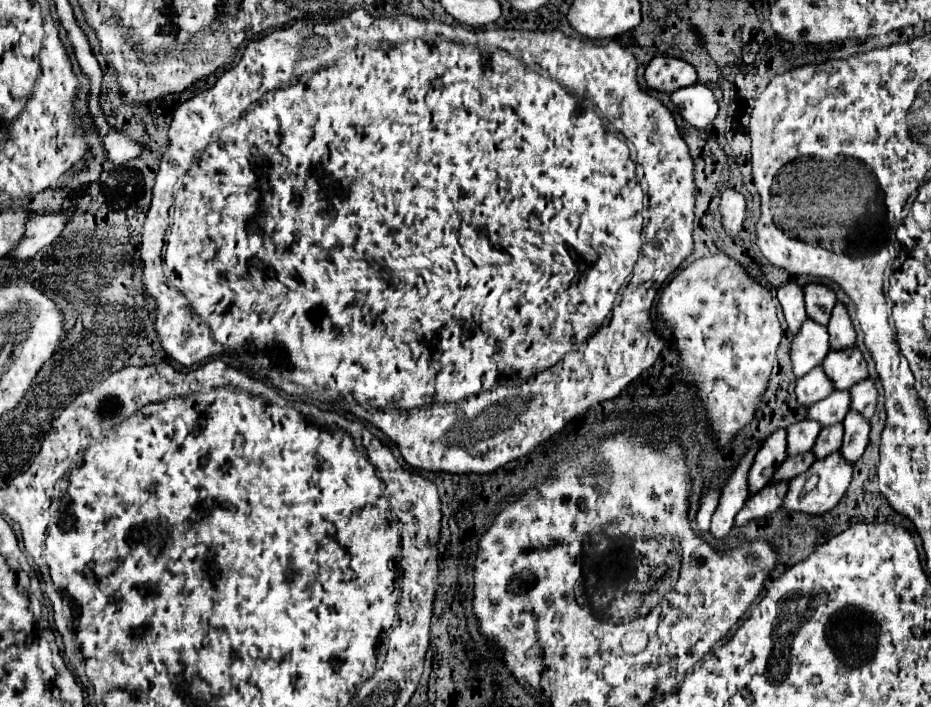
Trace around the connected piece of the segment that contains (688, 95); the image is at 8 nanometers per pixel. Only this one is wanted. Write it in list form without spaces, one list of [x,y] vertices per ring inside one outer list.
[[[704,84],[678,88],[676,92],[670,94],[670,100],[678,108],[680,116],[696,128],[706,128],[718,112],[714,94]]]

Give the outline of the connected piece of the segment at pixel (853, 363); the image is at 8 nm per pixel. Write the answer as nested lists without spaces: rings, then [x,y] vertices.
[[[848,348],[846,352],[828,352],[822,368],[832,380],[834,390],[850,390],[854,384],[868,378],[866,362],[858,348]]]

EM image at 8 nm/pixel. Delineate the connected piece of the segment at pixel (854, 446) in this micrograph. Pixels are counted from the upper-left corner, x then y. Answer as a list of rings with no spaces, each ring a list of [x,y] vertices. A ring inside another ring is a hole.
[[[852,410],[846,414],[842,424],[844,424],[844,444],[840,448],[840,454],[854,464],[864,454],[864,448],[868,444],[870,424],[868,420],[864,420],[864,416]]]

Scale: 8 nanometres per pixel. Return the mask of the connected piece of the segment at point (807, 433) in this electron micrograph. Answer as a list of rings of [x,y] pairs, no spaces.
[[[802,420],[800,424],[792,424],[792,428],[788,428],[788,456],[798,456],[804,452],[810,452],[818,434],[820,434],[820,424],[812,422],[812,420]]]

